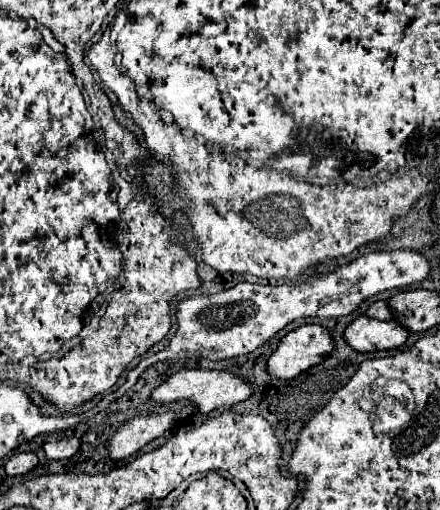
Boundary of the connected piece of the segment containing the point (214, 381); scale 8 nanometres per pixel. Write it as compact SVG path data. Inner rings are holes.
M183 368L177 374L169 376L167 382L163 382L153 394L151 398L155 402L175 402L175 400L191 400L197 404L199 412L207 414L215 408L221 406L233 406L237 402L247 400L253 394L253 386L249 382L245 382L243 378L239 378L233 372L225 372L225 370L205 370L205 368ZM243 382L243 384L241 384Z

